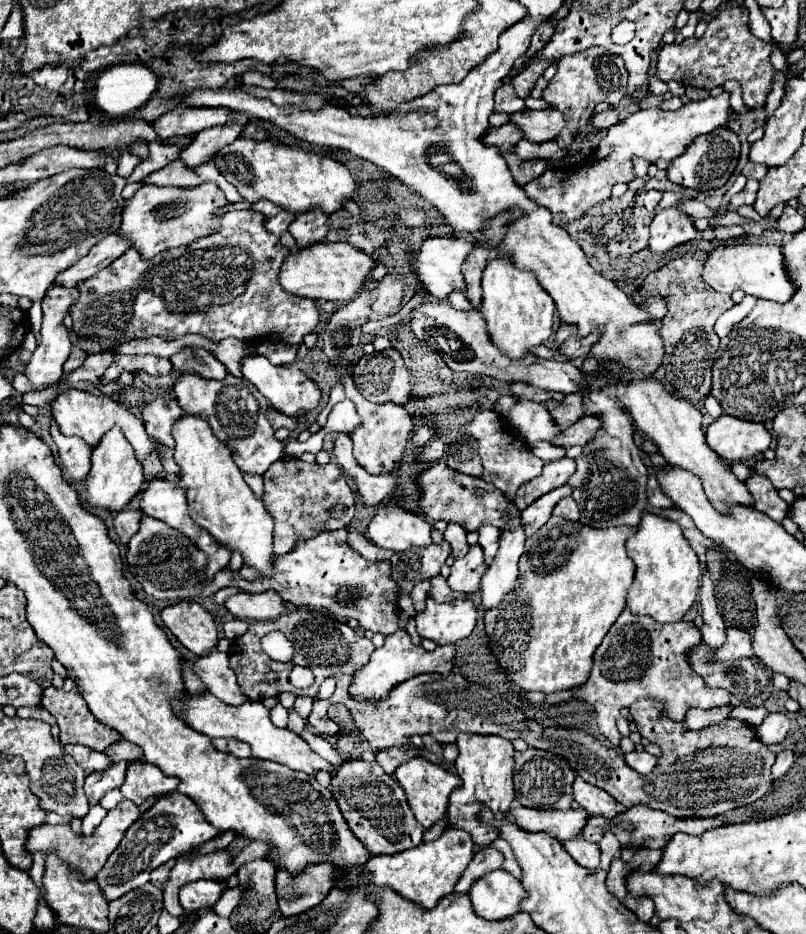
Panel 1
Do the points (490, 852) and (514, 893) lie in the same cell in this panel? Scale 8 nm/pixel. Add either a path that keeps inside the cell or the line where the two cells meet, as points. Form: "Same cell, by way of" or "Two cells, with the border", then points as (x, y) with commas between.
Two cells, with the border (468, 894), (475, 881), (493, 871), (502, 869)

